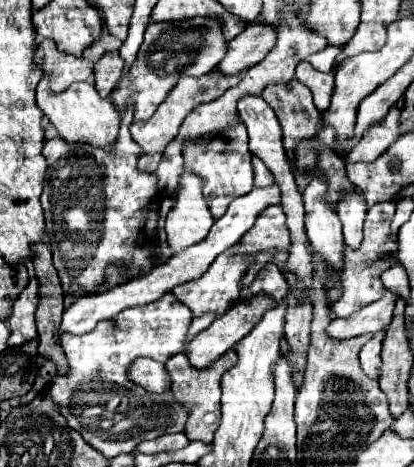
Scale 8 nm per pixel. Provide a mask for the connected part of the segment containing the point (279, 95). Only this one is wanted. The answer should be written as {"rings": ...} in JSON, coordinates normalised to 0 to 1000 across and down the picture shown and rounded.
{"rings":[[[717,167],[693,180],[650,180],[630,206],[669,244],[698,334],[717,321],[722,300],[756,296],[771,283],[775,244],[756,223],[751,197]]]}

